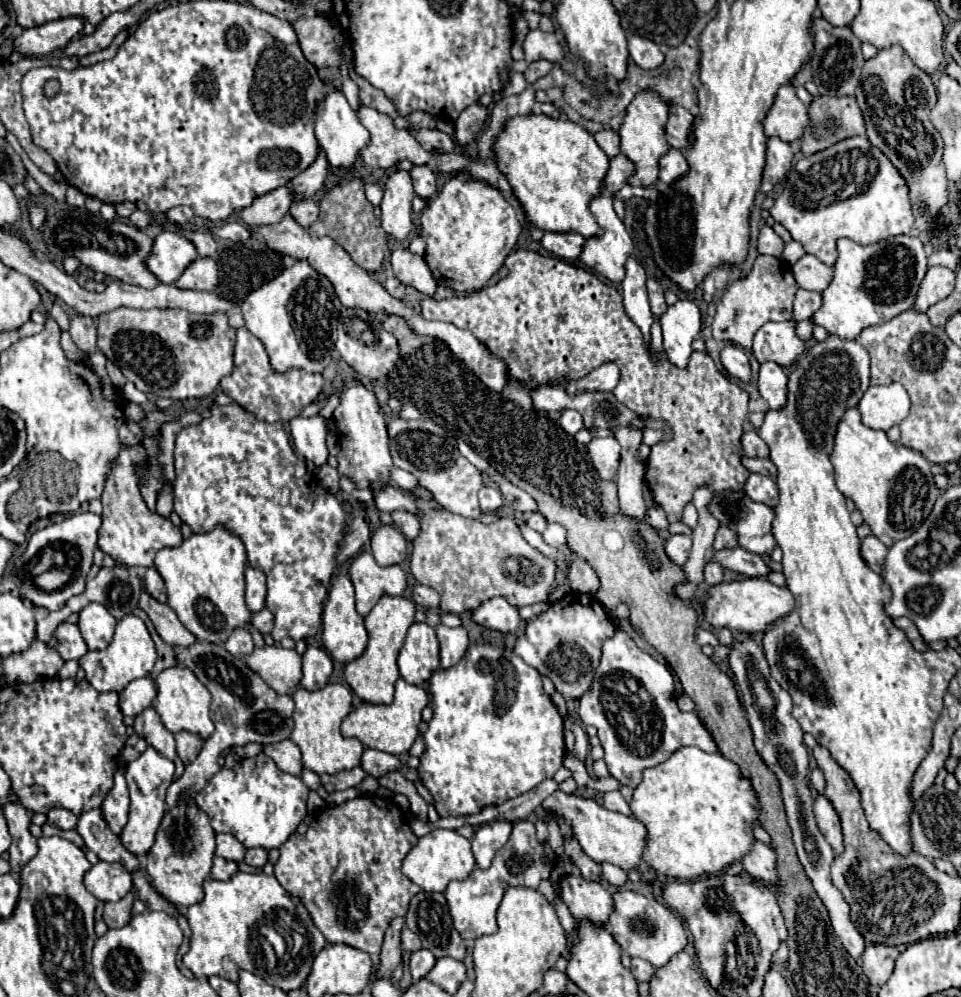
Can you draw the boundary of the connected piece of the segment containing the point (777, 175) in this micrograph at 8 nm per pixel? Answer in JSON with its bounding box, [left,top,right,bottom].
[762,138,792,194]

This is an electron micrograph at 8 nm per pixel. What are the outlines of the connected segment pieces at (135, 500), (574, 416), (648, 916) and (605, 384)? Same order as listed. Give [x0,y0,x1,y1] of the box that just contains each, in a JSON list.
[[98,444,182,568],[560,410,584,434],[608,890,688,968],[566,362,620,396]]

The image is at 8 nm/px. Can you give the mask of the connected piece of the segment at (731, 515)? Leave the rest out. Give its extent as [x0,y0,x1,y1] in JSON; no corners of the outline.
[710,490,776,556]

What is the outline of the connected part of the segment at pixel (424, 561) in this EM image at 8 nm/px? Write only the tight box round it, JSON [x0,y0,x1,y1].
[410,500,556,612]

